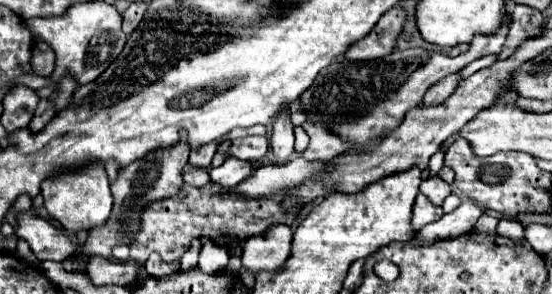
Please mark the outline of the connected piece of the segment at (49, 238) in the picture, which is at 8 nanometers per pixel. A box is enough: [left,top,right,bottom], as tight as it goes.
[17,211,77,261]

